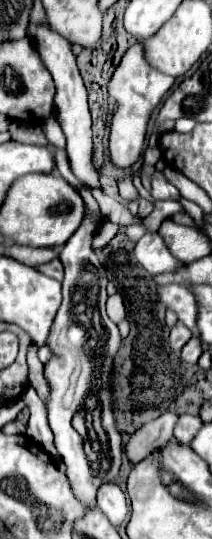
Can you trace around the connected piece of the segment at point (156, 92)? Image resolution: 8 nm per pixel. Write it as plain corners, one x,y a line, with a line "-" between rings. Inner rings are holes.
136,42
122,56
112,80
108,82
108,94
116,102
116,108
114,108
114,114
110,120
110,136
108,136
108,154
110,154
110,160
114,166
124,170
124,168
132,168
138,162
144,140
146,140
148,120
150,120
154,108
162,102
164,94
172,88
172,84
174,84
172,76
164,76
162,72
156,72
156,68
152,68
144,60
140,42

